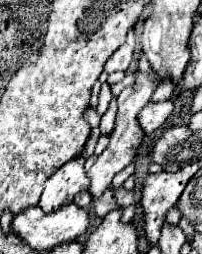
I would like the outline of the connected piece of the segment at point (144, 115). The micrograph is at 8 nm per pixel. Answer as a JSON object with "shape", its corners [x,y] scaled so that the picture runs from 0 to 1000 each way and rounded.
{"shape":[[[797,398],[797,406],[738,406],[718,413],[718,429],[688,445],[688,492],[698,508],[738,531],[757,516],[777,516],[817,476],[827,461],[847,453],[856,437],[856,398]]]}

